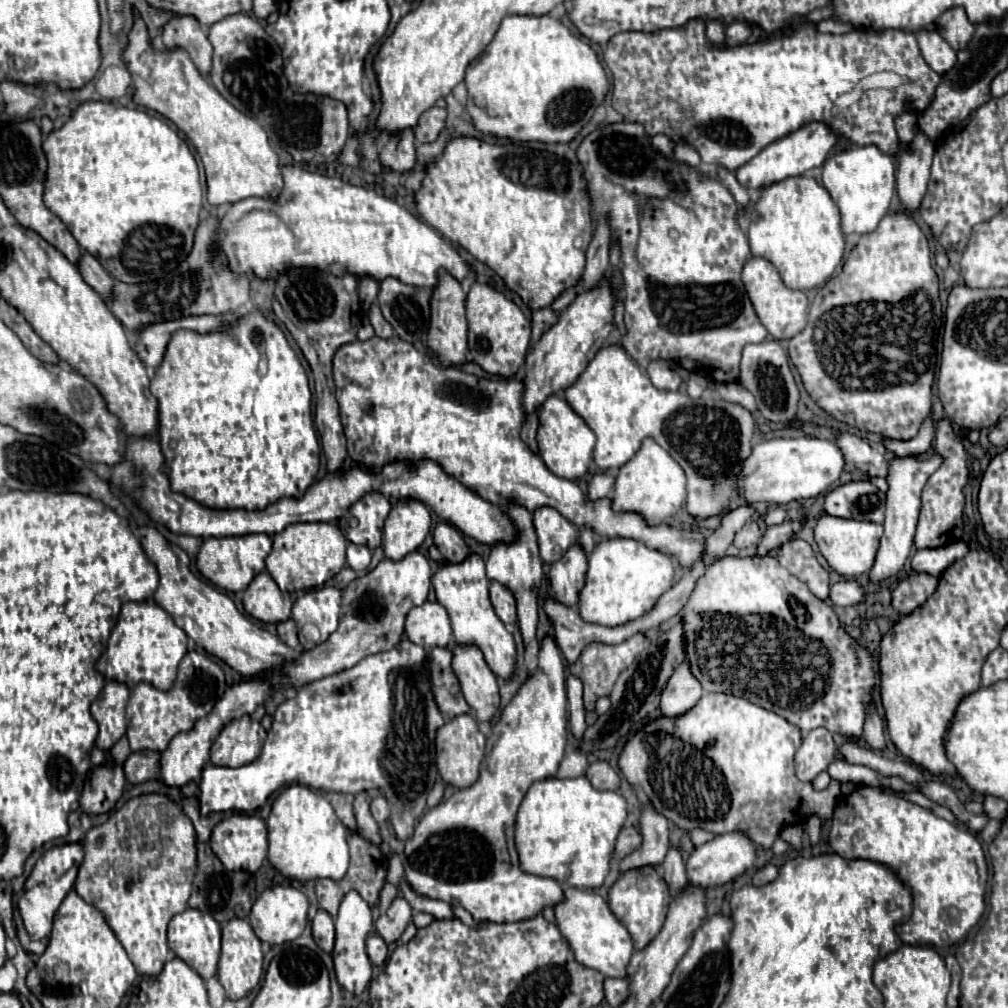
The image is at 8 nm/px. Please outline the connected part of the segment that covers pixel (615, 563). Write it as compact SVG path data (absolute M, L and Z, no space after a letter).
M632 538L602 540L590 554L586 582L578 596L578 610L582 620L590 624L620 626L648 612L672 582L674 562L670 556L646 548L646 544Z

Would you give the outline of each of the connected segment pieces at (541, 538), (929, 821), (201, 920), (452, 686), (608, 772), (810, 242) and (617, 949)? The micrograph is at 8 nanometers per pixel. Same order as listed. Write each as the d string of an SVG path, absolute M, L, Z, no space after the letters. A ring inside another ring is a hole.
M542 506L532 516L534 530L538 536L540 558L546 564L552 564L562 558L562 552L578 540L578 530L570 520L566 520L556 508Z
M858 786L850 796L844 796L832 816L828 844L840 856L866 856L866 860L882 860L890 868L898 868L906 876L906 884L914 888L912 920L898 928L898 936L912 946L944 946L960 942L984 914L984 896L988 870L981 843L970 832L956 828L952 822L934 816L916 804L888 796L878 788Z
M186 908L176 914L168 924L168 948L184 960L192 970L196 970L204 980L212 978L218 968L220 956L220 924L206 912L198 912L194 908Z
M434 648L434 650L430 650L426 668L430 672L432 692L434 692L440 712L444 716L448 714L448 718L454 718L460 714L468 714L470 706L460 692L460 686L454 676L454 670L450 666L450 660L452 660L450 648Z
M594 760L590 764L590 768L586 770L586 778L598 790L618 790L620 786L620 778L614 772L614 768L602 760Z
M794 176L764 186L748 216L752 256L772 262L788 288L812 290L822 286L842 262L844 234L840 230L840 212L828 190L814 178Z
M566 888L566 904L562 904L562 908L554 908L554 912L556 912L556 924L570 942L574 956L580 964L594 968L608 978L628 976L630 956L634 954L632 936L626 930L626 926L622 926L618 918L612 914L608 902L602 896L598 896L592 890Z

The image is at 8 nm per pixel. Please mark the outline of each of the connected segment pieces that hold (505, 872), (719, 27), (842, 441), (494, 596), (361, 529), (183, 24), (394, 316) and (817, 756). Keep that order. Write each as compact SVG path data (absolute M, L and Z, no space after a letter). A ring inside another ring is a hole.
M544 636L540 642L538 666L534 674L530 674L526 682L518 688L510 704L504 708L500 720L496 722L494 734L488 738L486 756L482 760L478 780L470 788L458 790L448 800L430 808L418 822L414 836L406 840L404 858L402 858L406 882L422 896L430 896L436 900L444 900L448 904L464 906L478 922L484 922L484 920L498 922L498 924L522 922L522 920L530 920L538 916L546 906L554 908L560 902L564 902L564 886L560 882L552 878L524 874L520 870L518 854L512 844L514 814L520 806L520 800L526 796L530 784L538 780L546 780L558 772L558 766L564 756L564 746L566 746L564 662L556 646L556 640L552 636ZM496 810L502 810L502 816L494 822L494 818L488 818L488 816Z
M710 20L708 22L708 26L706 26L706 36L708 36L708 40L712 42L712 44L716 44L716 46L722 46L722 42L724 42L724 22L722 20Z
M836 432L834 434L834 442L836 446L842 450L844 458L848 464L856 466L860 472L868 474L868 476L886 476L886 468L888 468L888 460L874 452L862 438L858 438L856 434L850 432Z
M490 582L490 600L492 600L492 606L494 606L498 618L504 624L514 624L516 622L514 594L506 586L502 586L498 582Z
M366 494L350 508L350 516L356 518L356 526L348 526L346 536L354 544L368 546L370 550L382 544L382 526L390 512L390 502L378 494Z
M172 16L162 26L162 38L166 48L182 46L188 50L196 68L208 76L212 64L212 44L194 16Z
M384 278L380 282L378 304L384 318L392 324L398 338L418 342L428 332L430 322L430 290Z
M814 728L804 734L796 752L796 776L802 782L812 782L834 760L836 744L826 728Z

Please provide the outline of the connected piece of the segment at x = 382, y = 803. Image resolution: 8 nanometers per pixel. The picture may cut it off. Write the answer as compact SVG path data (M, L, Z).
M384 796L374 798L372 804L370 804L370 812L372 812L372 816L374 816L374 820L376 820L378 824L386 822L386 820L390 818L390 806L388 806L386 798L384 798Z

